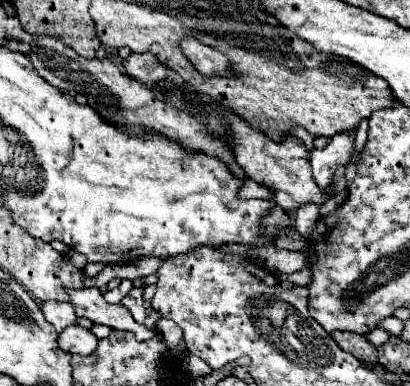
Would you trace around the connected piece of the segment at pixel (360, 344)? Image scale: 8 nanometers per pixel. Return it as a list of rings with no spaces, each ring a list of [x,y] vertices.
[[[332,333],[332,337],[344,351],[352,353],[362,363],[378,365],[378,349],[366,337],[354,333]]]

